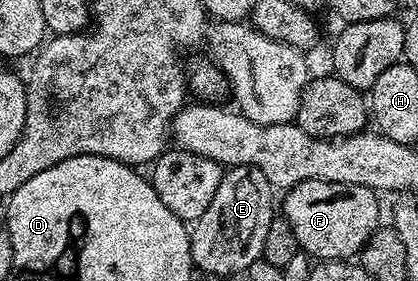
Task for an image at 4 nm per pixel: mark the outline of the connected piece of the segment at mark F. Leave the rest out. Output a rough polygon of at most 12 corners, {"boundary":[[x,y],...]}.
{"boundary":[[308,180],[284,217],[318,260],[361,255],[380,226],[379,195]]}

